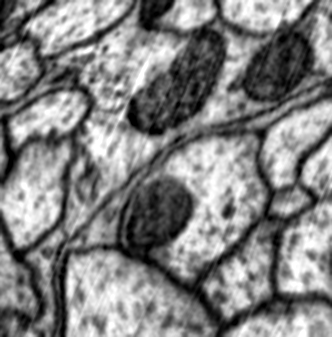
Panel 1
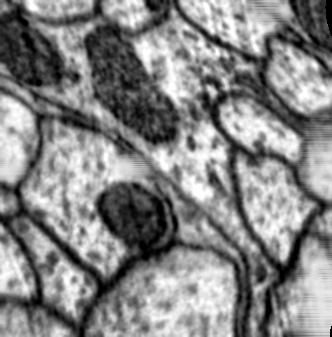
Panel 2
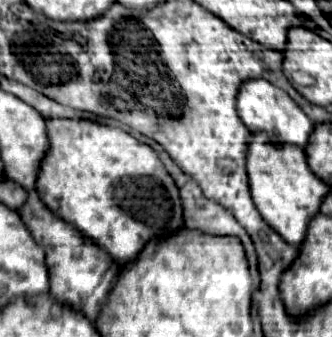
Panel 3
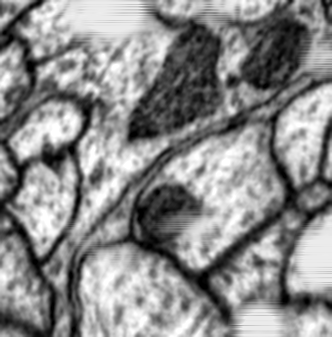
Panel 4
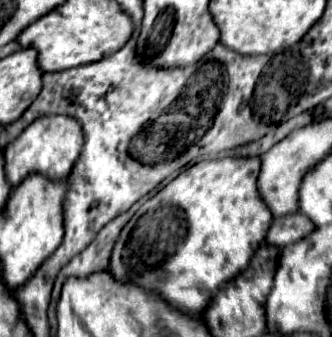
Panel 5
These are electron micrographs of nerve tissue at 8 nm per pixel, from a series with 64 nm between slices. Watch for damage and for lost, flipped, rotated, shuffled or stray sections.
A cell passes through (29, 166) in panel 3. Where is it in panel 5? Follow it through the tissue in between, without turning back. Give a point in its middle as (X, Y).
(282, 171)

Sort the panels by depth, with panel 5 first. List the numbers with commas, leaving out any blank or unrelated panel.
5, 1, 2, 4, 3

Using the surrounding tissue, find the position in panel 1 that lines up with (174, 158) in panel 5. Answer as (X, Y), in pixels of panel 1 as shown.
(170, 129)

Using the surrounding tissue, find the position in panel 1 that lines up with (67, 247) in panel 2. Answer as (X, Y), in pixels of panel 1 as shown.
(235, 242)

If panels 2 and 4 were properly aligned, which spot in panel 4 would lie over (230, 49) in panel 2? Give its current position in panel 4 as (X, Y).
(63, 51)

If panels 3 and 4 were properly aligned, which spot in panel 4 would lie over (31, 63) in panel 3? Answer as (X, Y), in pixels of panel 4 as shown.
(289, 57)

